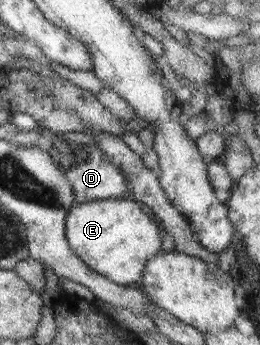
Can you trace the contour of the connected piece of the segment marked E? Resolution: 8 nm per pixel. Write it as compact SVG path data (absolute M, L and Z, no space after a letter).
M130 197L91 200L73 204L65 220L66 238L79 259L117 285L141 279L147 261L160 253L164 234L147 208Z

